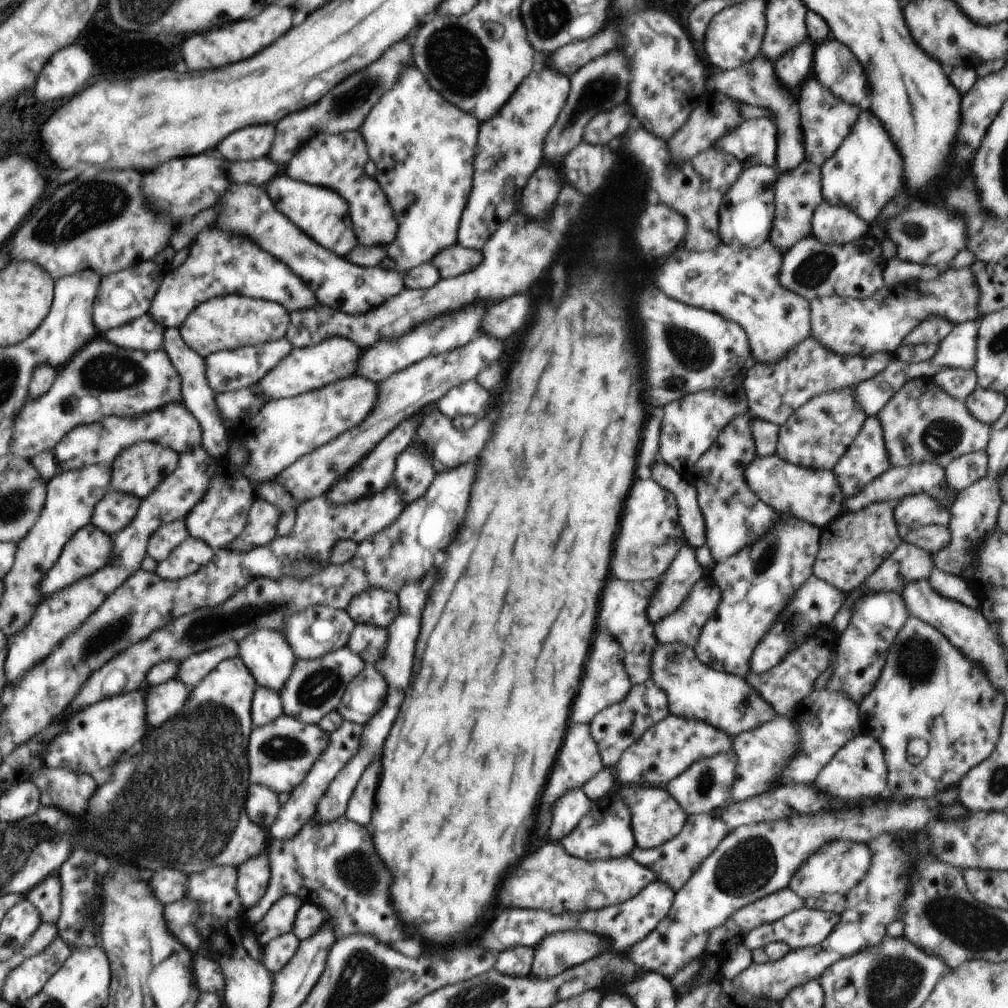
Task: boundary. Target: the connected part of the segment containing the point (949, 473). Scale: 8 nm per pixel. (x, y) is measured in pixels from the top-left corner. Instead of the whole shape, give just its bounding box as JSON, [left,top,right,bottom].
[944,450,989,491]

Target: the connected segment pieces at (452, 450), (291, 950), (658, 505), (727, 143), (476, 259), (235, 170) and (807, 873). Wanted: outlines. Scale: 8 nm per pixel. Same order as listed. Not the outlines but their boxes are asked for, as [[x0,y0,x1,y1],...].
[[413,404,498,472],[259,933,300,974],[612,480,687,582],[712,118,776,168],[431,243,482,279],[224,158,280,186],[789,840,870,899]]

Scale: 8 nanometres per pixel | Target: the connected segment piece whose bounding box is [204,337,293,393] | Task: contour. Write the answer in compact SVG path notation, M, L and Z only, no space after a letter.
M283 337L280 340L274 340L274 342L242 346L233 350L224 350L210 354L208 357L204 357L204 362L206 362L206 380L208 380L208 384L212 386L214 392L220 393L253 387L260 378L264 378L264 374L268 374L268 370L272 370L284 356L288 356L288 352L292 348L292 344Z

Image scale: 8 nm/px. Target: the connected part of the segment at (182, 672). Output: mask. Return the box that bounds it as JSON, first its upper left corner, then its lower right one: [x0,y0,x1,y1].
[175,641,238,689]

